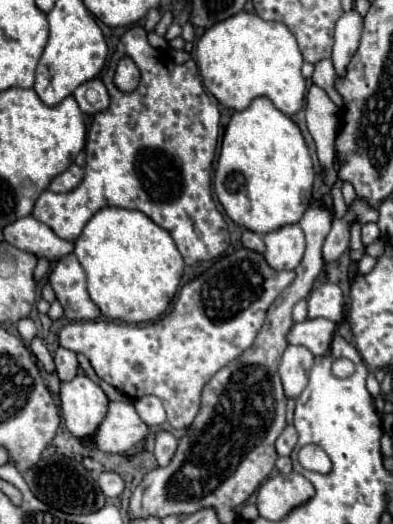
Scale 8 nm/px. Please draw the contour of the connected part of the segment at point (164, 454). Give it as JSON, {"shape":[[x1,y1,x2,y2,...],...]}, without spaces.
{"shape":[[162,430,162,432,156,434,154,456,156,456,156,460,158,460,158,466,168,466,168,464,170,464,172,456,174,456,174,452,176,452,176,446,178,446,178,440,176,440,170,432]]}

